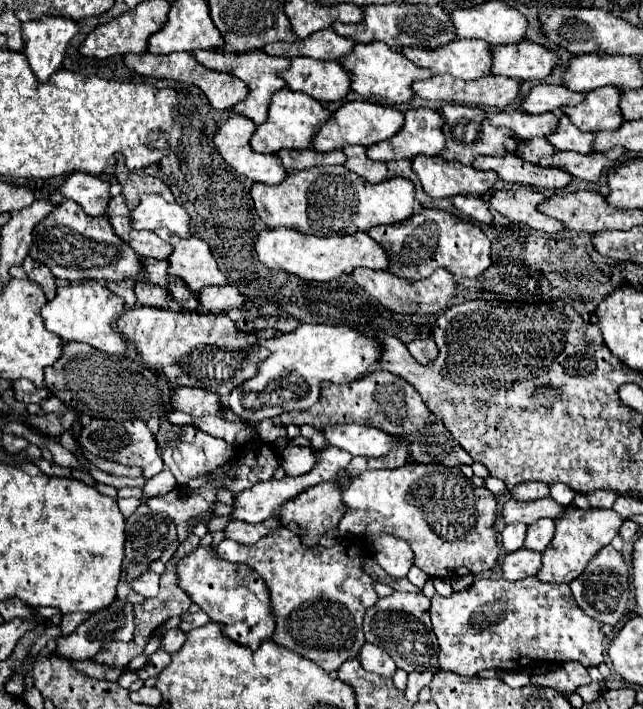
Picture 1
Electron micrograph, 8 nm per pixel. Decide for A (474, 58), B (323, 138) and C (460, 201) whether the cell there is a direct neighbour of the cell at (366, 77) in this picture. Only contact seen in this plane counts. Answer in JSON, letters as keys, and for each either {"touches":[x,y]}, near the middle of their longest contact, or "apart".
{"A":{"touches":[415,64]},"B":{"touches":[377,102]},"C":"apart"}

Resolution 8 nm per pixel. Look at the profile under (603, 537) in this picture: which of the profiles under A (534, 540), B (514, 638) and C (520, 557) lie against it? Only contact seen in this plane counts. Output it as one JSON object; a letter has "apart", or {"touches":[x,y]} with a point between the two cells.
{"A":{"touches":[552,537]},"B":{"touches":[550,583]},"C":{"touches":[541,564]}}

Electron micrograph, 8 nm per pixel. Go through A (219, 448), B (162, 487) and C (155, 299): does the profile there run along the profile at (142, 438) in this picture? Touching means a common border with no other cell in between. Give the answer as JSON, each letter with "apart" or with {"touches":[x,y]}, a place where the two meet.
{"A":{"touches":[158,451]},"B":{"touches":[156,473]},"C":"apart"}

